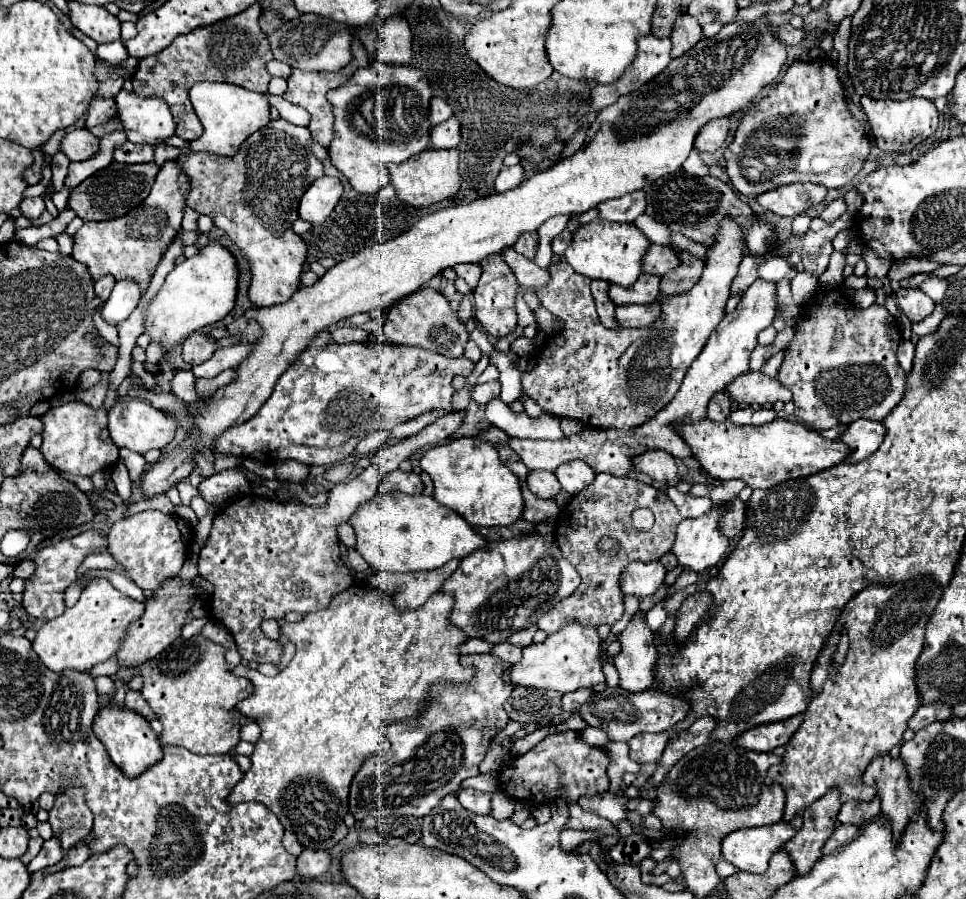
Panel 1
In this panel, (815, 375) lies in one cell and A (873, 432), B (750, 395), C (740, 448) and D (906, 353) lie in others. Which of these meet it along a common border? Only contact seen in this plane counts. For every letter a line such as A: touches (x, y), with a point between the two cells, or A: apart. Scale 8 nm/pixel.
A: touches (864, 418)
B: touches (785, 386)
C: touches (802, 423)
D: touches (898, 359)

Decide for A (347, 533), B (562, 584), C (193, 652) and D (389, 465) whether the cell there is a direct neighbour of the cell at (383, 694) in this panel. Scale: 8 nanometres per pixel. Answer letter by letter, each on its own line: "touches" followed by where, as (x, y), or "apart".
A: apart
B: touches (451, 610)
C: touches (250, 682)
D: touches (331, 600)

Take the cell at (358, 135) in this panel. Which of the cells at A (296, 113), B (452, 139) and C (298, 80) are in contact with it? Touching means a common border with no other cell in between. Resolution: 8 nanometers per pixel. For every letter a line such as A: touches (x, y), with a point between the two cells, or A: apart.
A: apart
B: touches (429, 136)
C: touches (331, 109)

